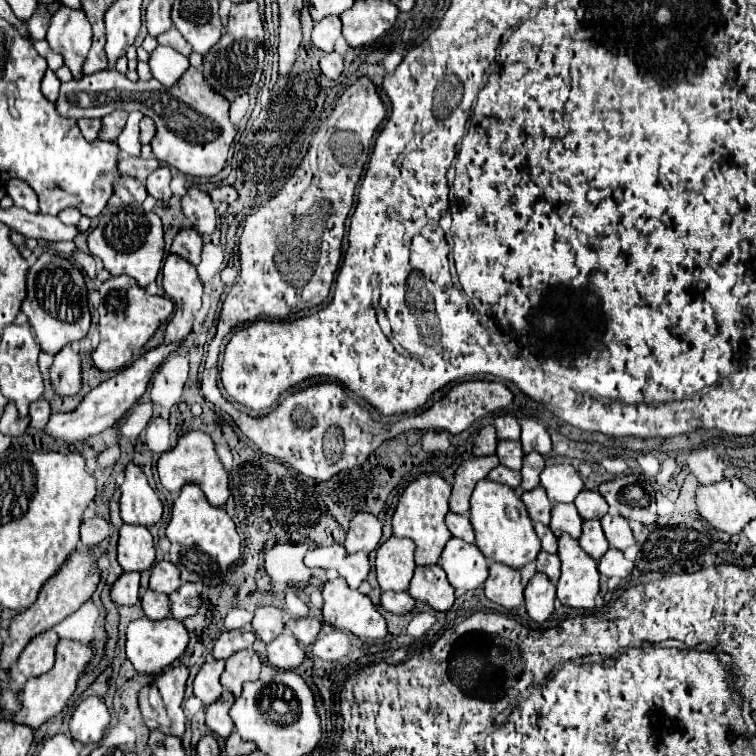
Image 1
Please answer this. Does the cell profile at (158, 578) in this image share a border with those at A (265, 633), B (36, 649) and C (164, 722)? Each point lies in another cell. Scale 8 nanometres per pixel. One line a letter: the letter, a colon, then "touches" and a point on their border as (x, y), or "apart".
A: apart
B: apart
C: apart

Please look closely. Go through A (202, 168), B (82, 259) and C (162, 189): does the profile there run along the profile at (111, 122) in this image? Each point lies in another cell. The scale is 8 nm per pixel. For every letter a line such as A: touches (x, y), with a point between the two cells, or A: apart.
A: touches (122, 109)
B: apart
C: apart

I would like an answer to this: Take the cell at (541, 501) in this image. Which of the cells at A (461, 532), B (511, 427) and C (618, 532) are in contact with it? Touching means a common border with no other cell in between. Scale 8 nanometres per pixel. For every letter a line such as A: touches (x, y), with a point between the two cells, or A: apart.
A: apart
B: apart
C: apart

